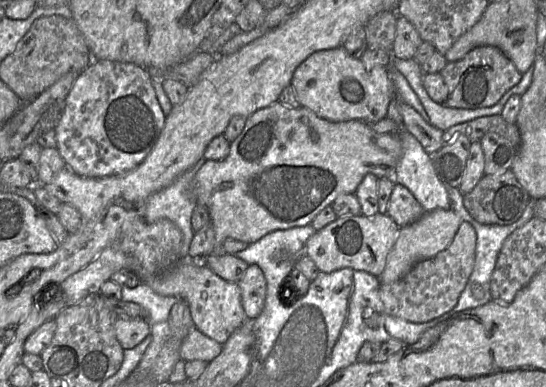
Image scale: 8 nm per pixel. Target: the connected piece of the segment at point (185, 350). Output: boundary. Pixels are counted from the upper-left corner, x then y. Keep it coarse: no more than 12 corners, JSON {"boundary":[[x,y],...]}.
{"boundary":[[193,326],[181,341],[180,360],[209,362],[222,344]]}

